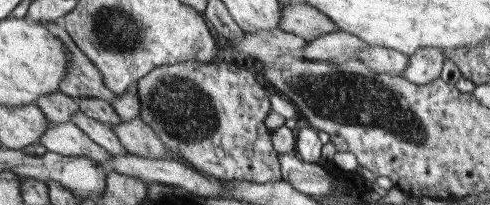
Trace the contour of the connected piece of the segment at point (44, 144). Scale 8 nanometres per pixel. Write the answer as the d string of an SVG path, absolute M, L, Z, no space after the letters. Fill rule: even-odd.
M55 122L49 124L41 140L37 142L41 152L53 152L61 156L83 156L89 160L99 162L101 166L107 166L111 154L91 142L73 122Z

